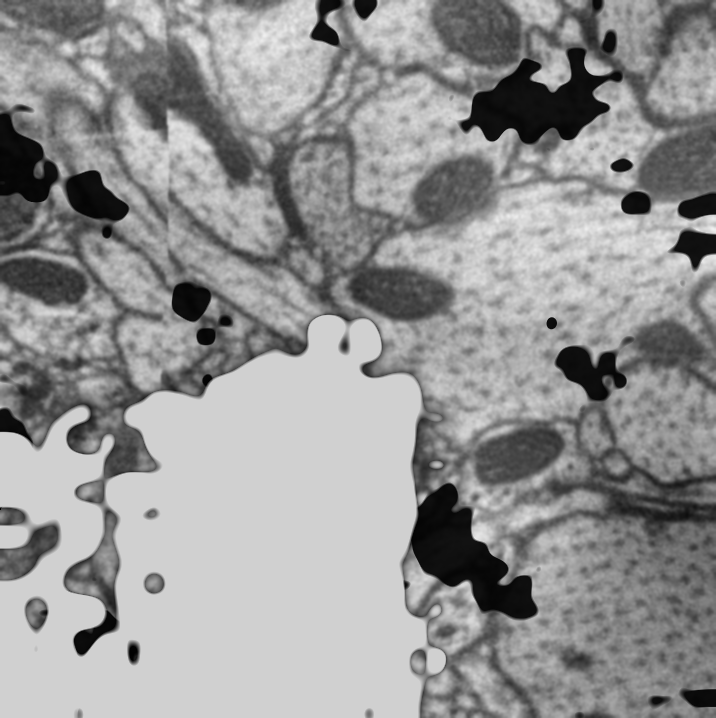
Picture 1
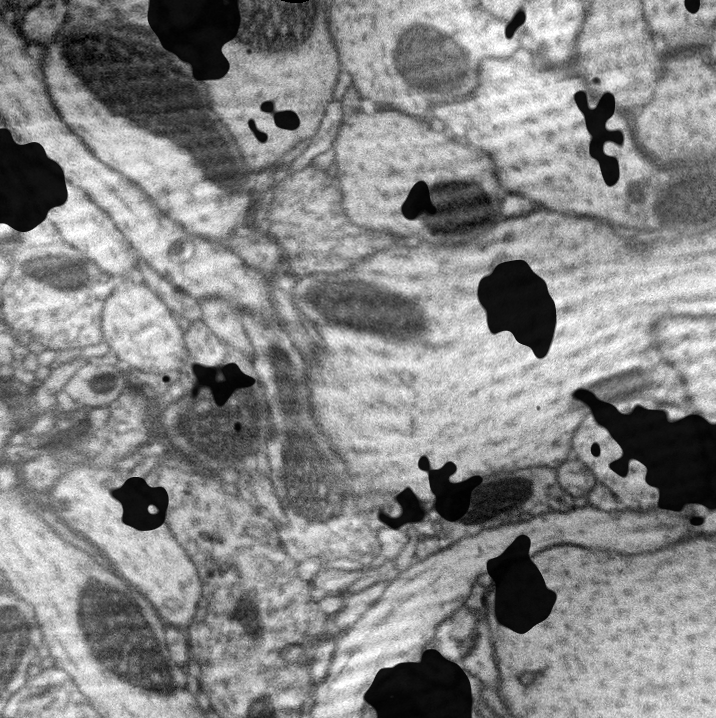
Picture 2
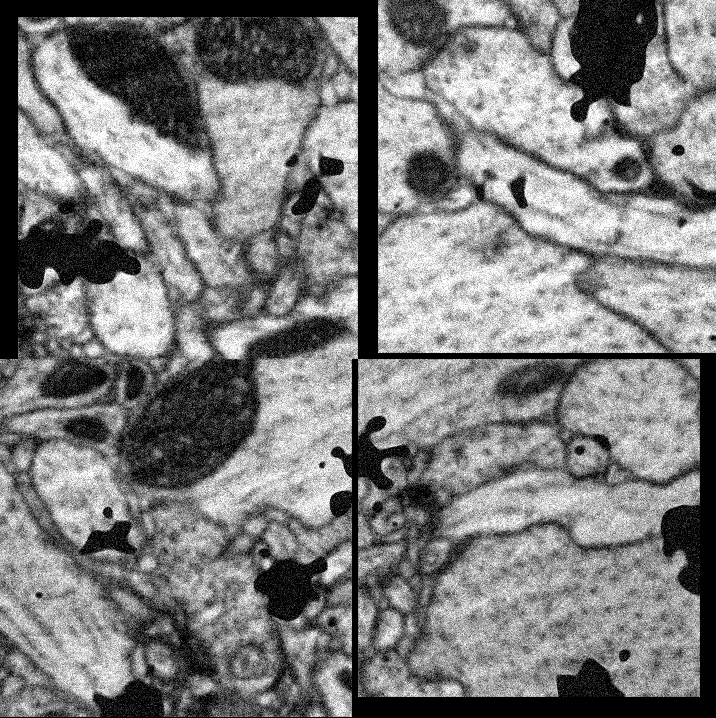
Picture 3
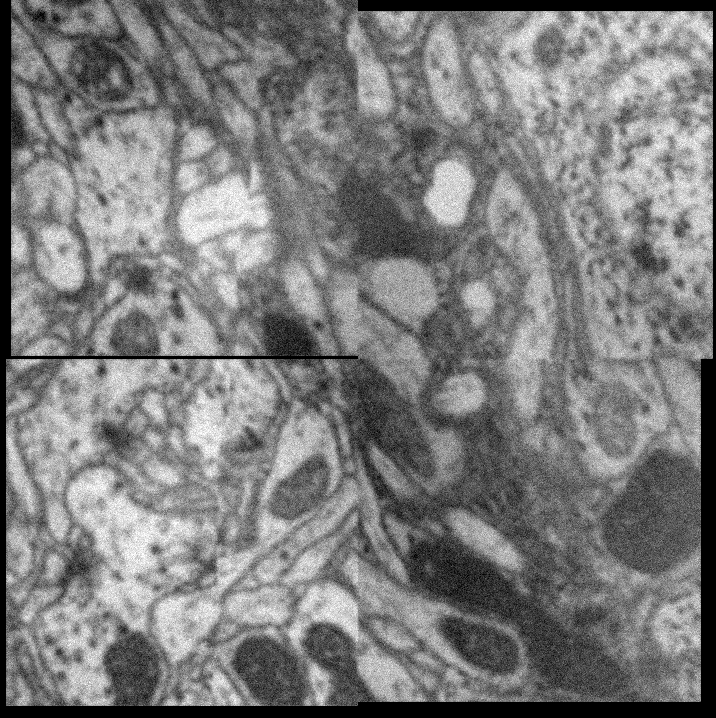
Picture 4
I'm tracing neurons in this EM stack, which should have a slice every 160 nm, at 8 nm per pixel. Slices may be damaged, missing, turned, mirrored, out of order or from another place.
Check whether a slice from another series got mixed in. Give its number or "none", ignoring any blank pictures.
4

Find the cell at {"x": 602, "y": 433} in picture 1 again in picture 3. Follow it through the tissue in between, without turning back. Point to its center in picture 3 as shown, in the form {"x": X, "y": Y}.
{"x": 586, "y": 458}

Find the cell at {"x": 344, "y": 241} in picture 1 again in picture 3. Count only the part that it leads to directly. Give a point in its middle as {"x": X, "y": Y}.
{"x": 330, "y": 250}

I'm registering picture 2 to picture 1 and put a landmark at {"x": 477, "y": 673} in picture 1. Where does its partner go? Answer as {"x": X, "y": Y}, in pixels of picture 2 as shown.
{"x": 497, "y": 684}

